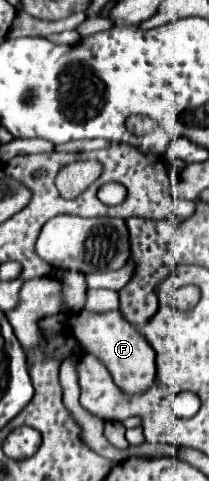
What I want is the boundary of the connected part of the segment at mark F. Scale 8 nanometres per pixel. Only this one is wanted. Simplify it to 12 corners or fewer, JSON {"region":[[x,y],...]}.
{"region":[[120,311],[70,329],[126,395],[156,381],[156,351]]}

